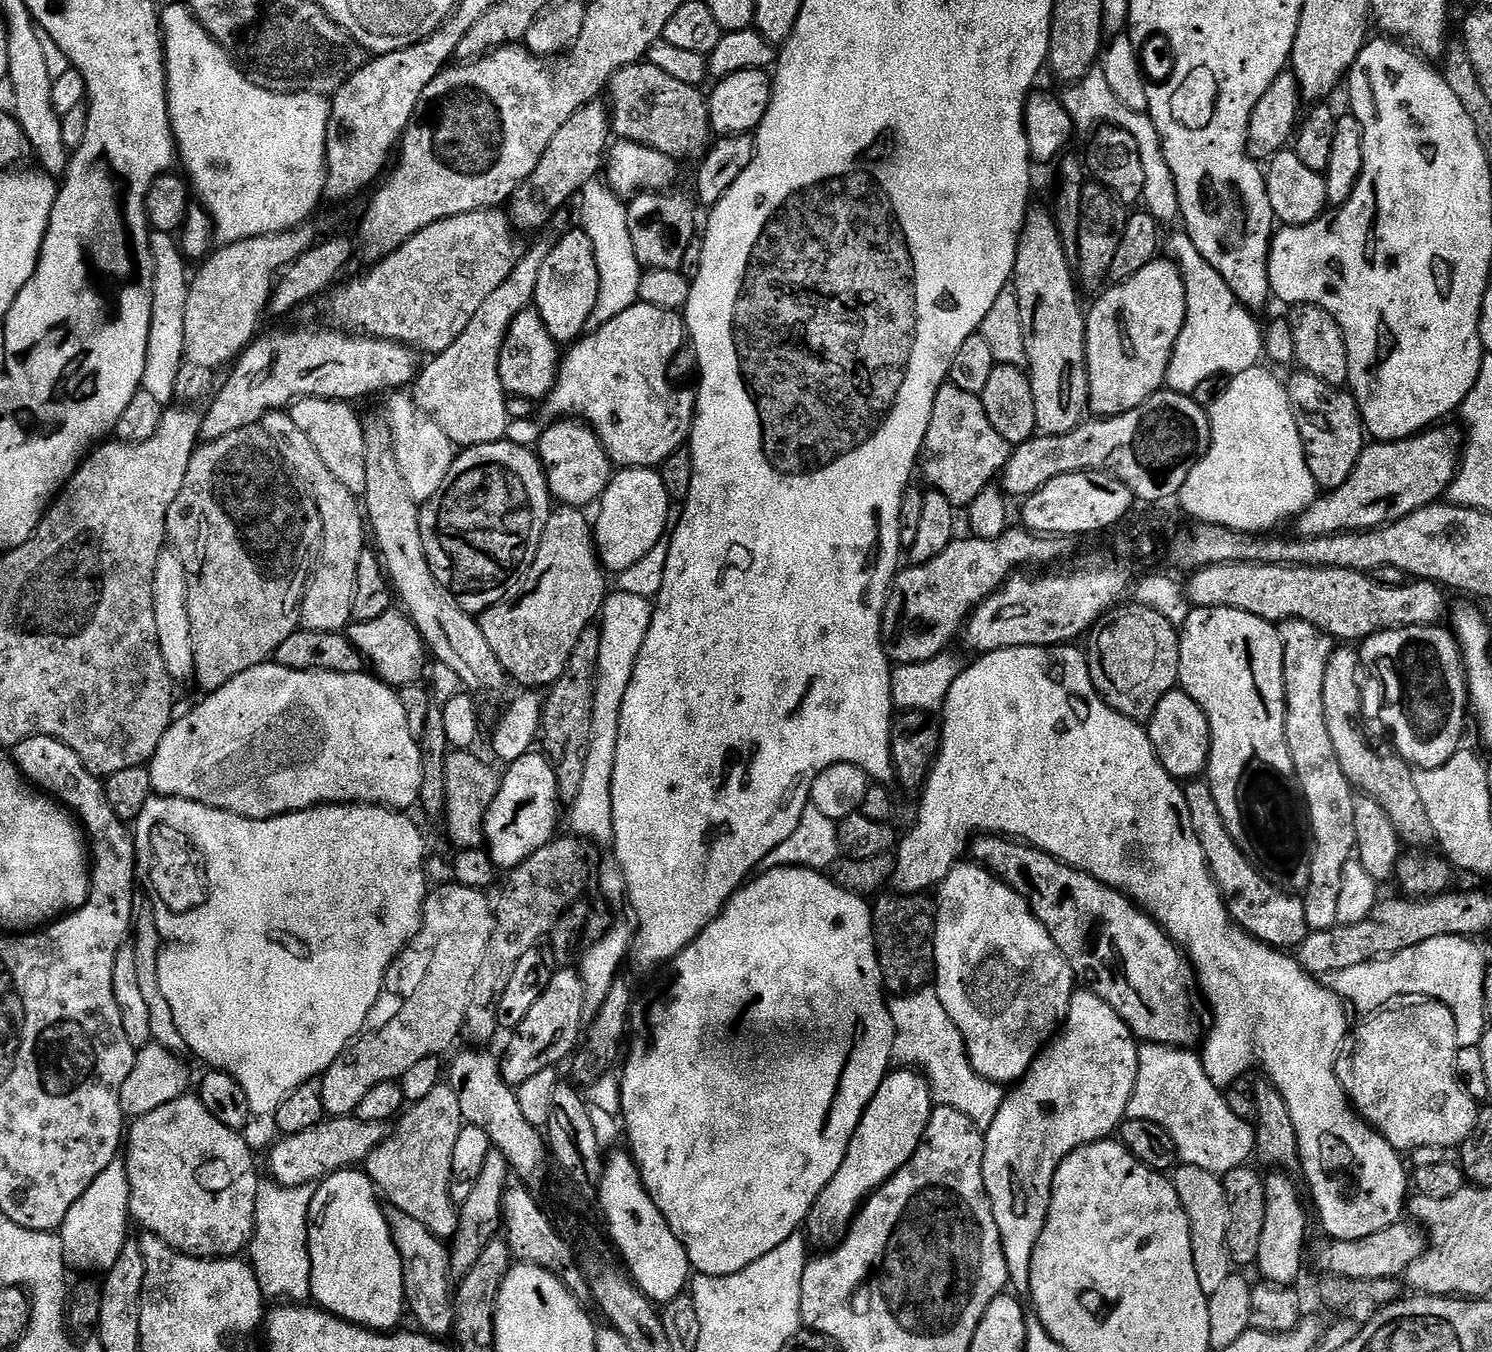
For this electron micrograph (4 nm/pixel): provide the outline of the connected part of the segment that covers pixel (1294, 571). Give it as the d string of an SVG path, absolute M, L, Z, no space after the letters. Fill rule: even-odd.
M1215 564L1209 568L1199 568L1197 572L1191 573L1187 577L1186 583L1186 600L1192 608L1233 608L1234 610L1246 610L1246 614L1254 614L1263 620L1279 622L1282 620L1301 620L1310 622L1318 630L1322 630L1326 635L1335 638L1340 642L1363 642L1368 636L1374 635L1375 632L1385 632L1391 628L1426 628L1436 626L1436 623L1444 616L1444 595L1445 589L1441 585L1430 580L1413 579L1411 582L1405 582L1396 586L1386 586L1371 575L1346 570L1345 568L1291 568L1290 566L1266 566L1265 564Z

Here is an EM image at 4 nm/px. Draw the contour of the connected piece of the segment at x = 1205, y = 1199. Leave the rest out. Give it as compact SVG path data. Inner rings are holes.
M1181 1163L1175 1169L1174 1183L1178 1202L1190 1226L1194 1274L1197 1275L1198 1286L1202 1286L1205 1296L1209 1297L1214 1294L1214 1290L1222 1287L1222 1282L1226 1282L1230 1274L1230 1261L1226 1246L1228 1207L1224 1205L1224 1186L1217 1173L1207 1172L1198 1166L1190 1166L1186 1163Z

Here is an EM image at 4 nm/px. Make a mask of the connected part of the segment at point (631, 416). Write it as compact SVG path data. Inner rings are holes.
M636 303L630 306L630 310L622 310L622 314L618 314L618 318L610 318L610 322L606 322L598 329L589 331L583 338L575 341L567 349L568 352L563 353L562 359L559 361L556 375L552 381L552 386L548 390L546 397L546 405L548 404L548 412L552 418L572 418L585 423L595 432L600 444L604 447L605 454L613 465L625 468L652 468L660 466L665 460L675 454L676 451L683 449L686 444L686 437L690 432L690 424L680 413L680 396L672 389L672 384L668 381L668 367L672 364L672 359L676 356L676 351L686 344L686 325L679 311L667 312L658 306L650 306L649 304Z

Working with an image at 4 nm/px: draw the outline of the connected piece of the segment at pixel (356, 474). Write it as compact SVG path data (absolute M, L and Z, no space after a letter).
M306 396L297 398L290 405L290 415L294 426L298 426L298 430L302 430L302 434L306 434L306 438L310 440L314 450L318 452L318 458L322 460L326 470L330 472L346 491L357 498L363 497L366 490L366 464L364 458L364 427L361 417L356 417L356 412L351 403L343 400L323 400L322 398L314 398Z

